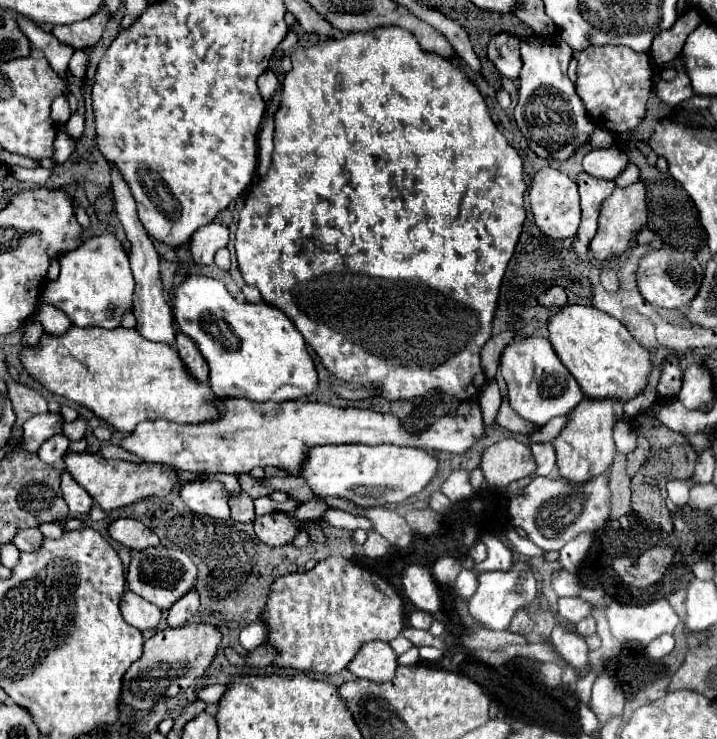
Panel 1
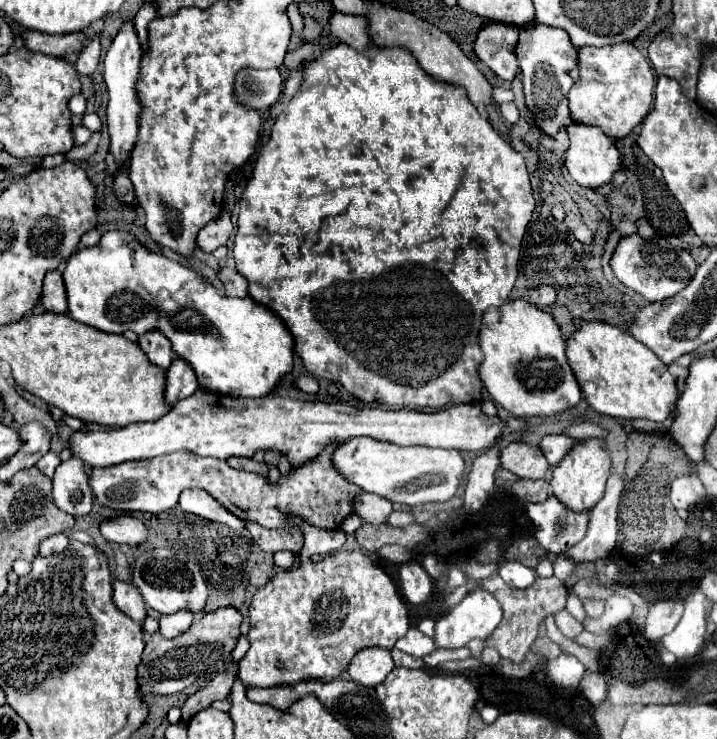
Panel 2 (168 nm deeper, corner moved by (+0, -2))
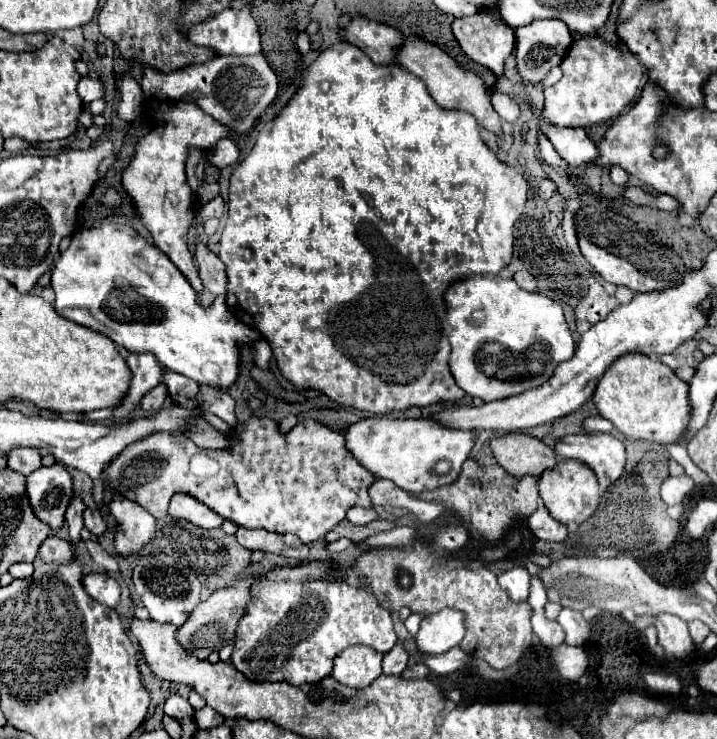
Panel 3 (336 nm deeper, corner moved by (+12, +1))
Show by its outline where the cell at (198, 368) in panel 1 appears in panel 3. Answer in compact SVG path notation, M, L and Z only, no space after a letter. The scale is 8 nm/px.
M158 384L156 388L152 388L152 392L146 392L146 394L142 396L140 406L146 408L146 410L156 412L156 410L162 408L162 404L164 404L166 398L168 398L168 392L164 392L164 384Z

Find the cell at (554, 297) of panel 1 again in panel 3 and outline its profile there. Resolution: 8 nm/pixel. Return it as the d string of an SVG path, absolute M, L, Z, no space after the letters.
M516 272L516 274L514 274L514 280L516 280L516 284L518 284L520 288L524 288L526 292L536 292L536 280L534 280L532 274L528 274L528 272Z

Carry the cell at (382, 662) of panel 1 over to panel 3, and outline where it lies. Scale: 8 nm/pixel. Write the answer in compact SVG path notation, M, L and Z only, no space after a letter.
M350 646L334 660L332 676L350 688L366 688L382 674L382 652L368 646Z

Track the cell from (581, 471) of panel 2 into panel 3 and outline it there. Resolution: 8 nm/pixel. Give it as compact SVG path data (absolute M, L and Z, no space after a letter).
M558 460L552 470L544 470L540 476L540 496L544 500L544 506L548 512L562 524L572 524L572 522L586 522L596 506L598 506L598 480L596 474L588 468L588 464L580 464L580 460Z

